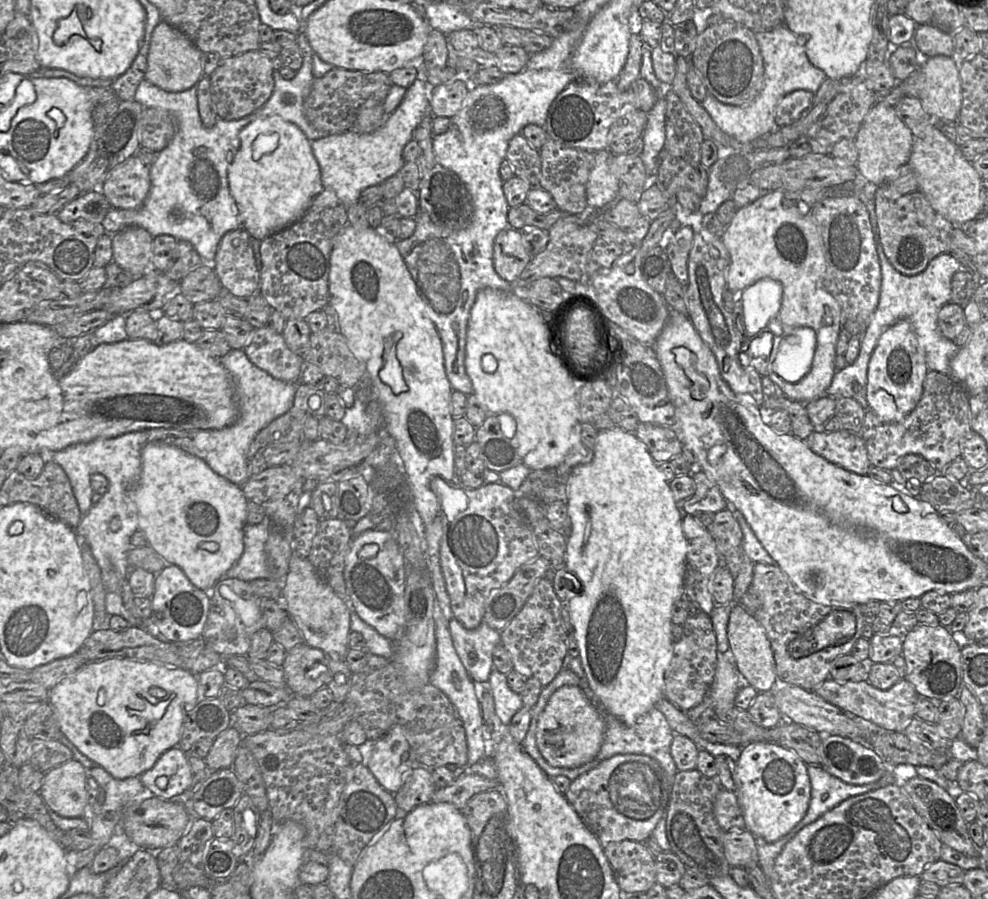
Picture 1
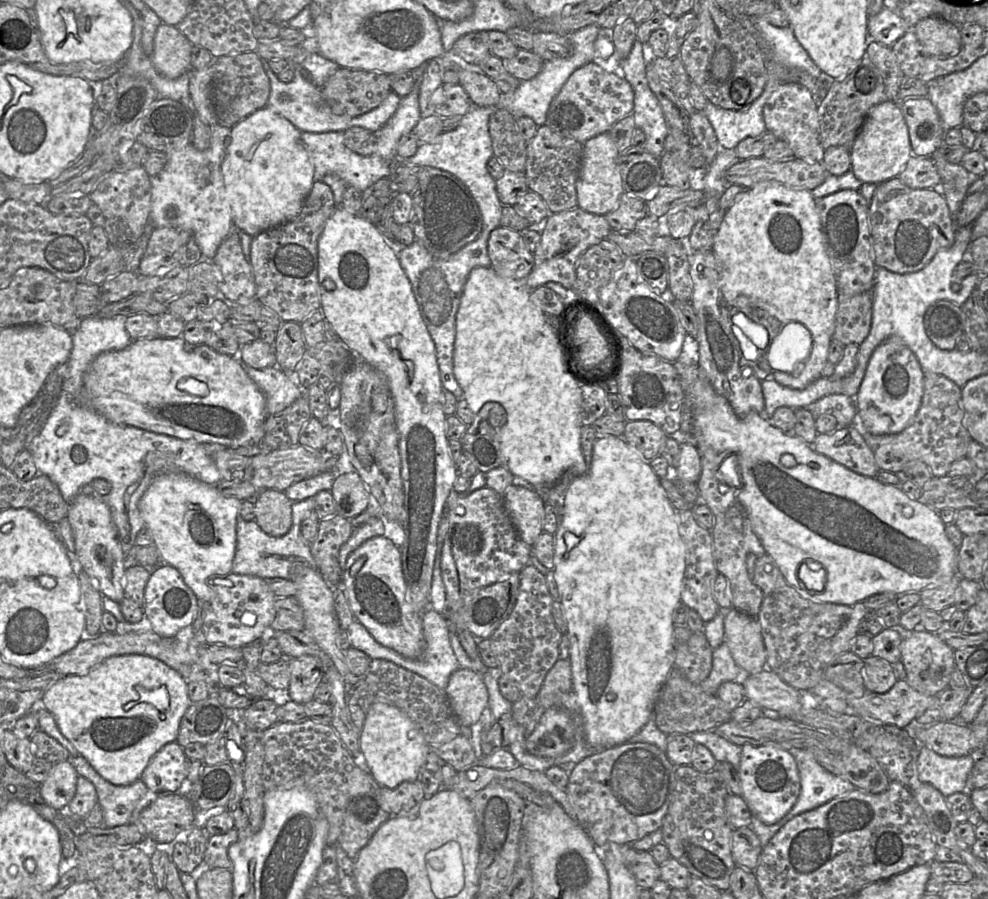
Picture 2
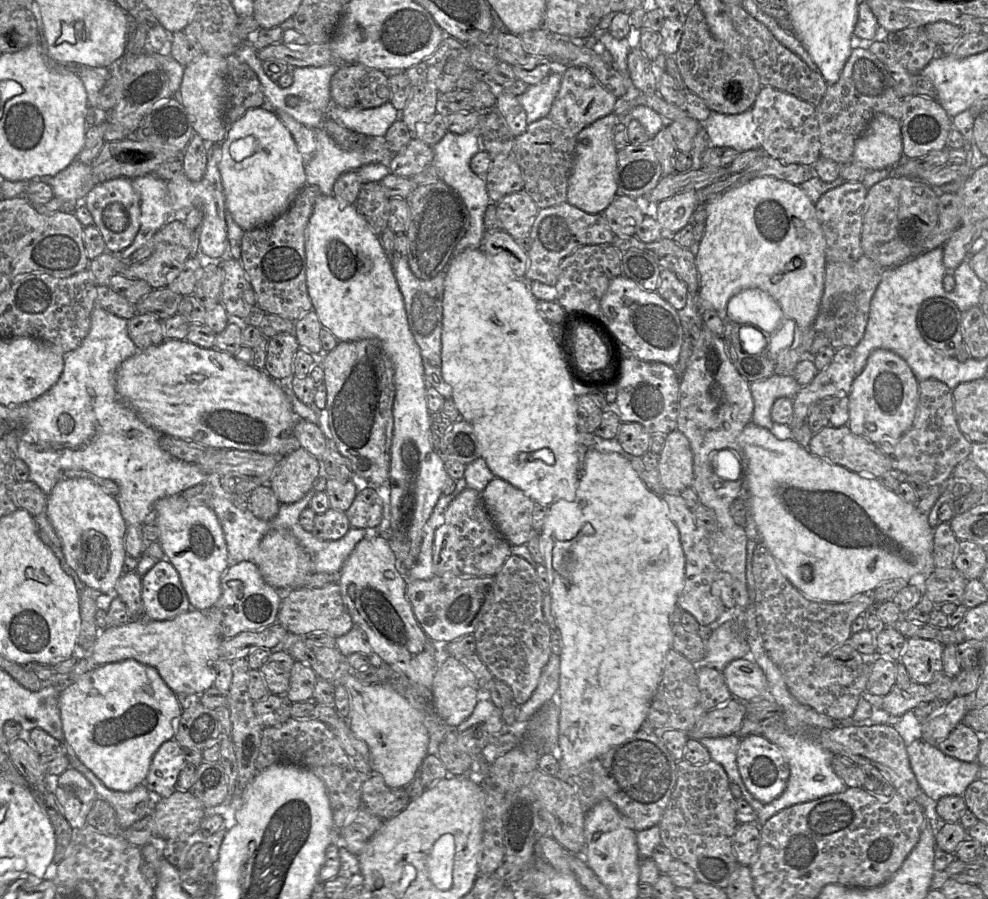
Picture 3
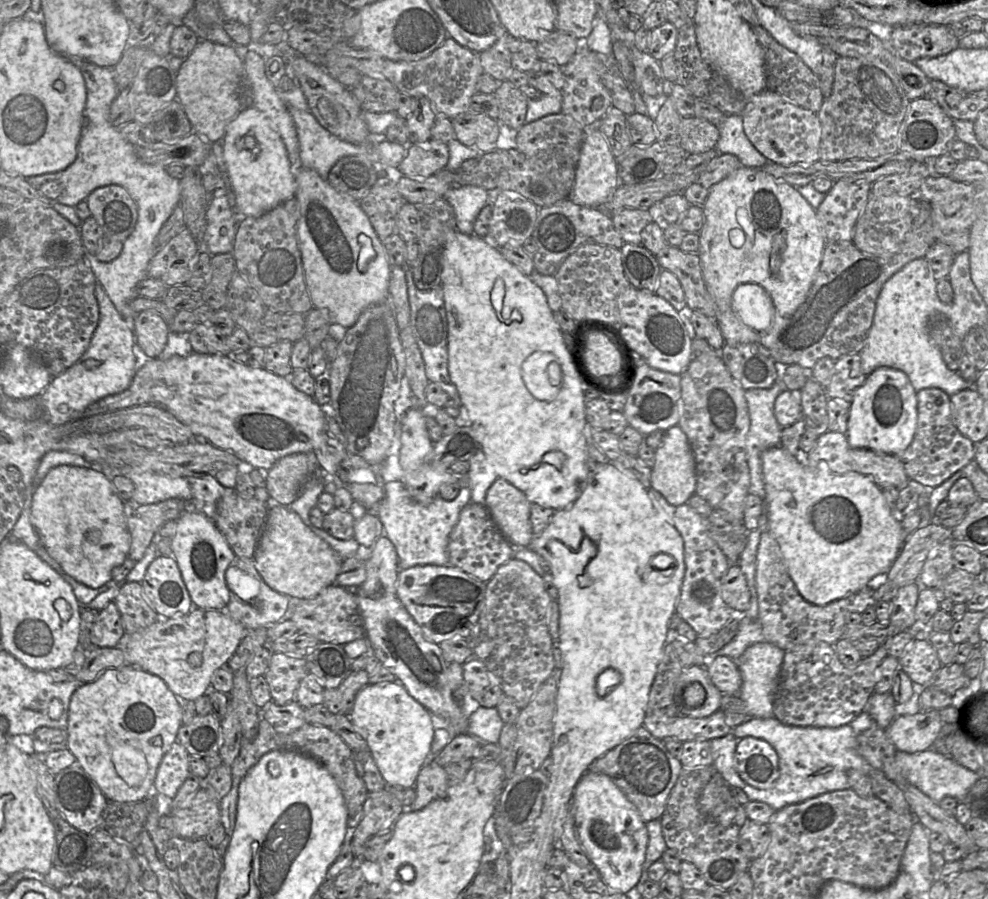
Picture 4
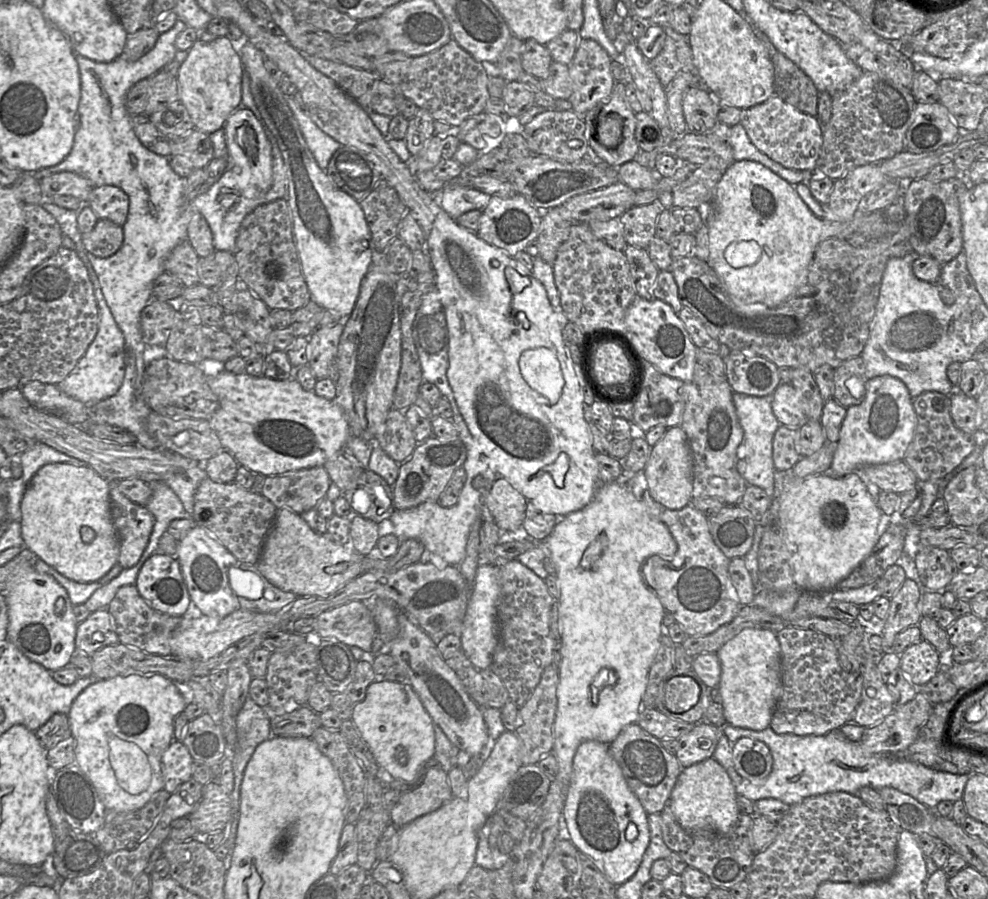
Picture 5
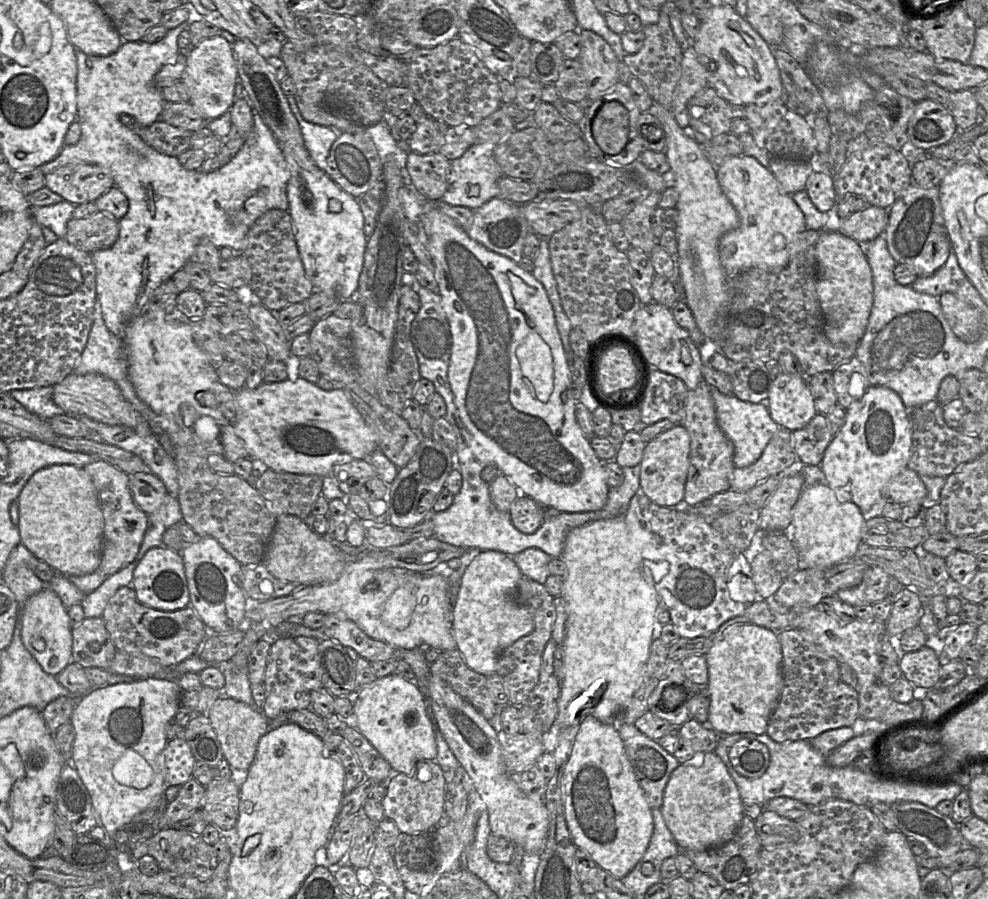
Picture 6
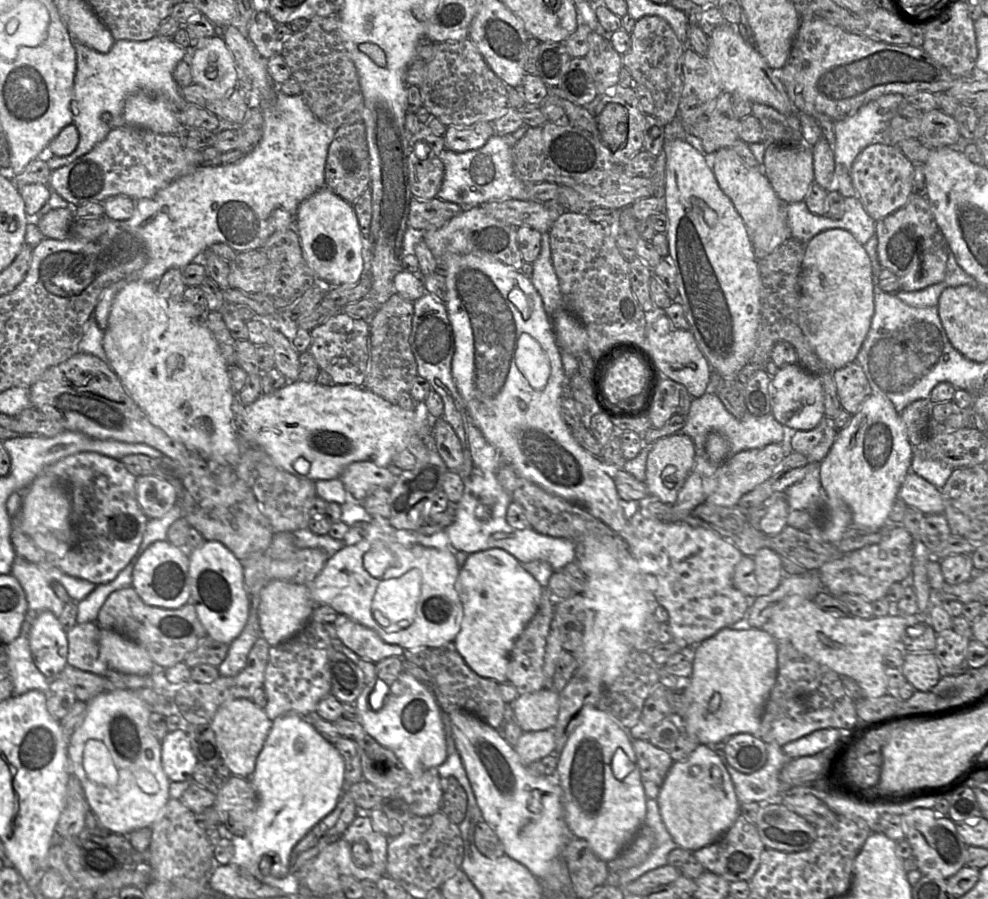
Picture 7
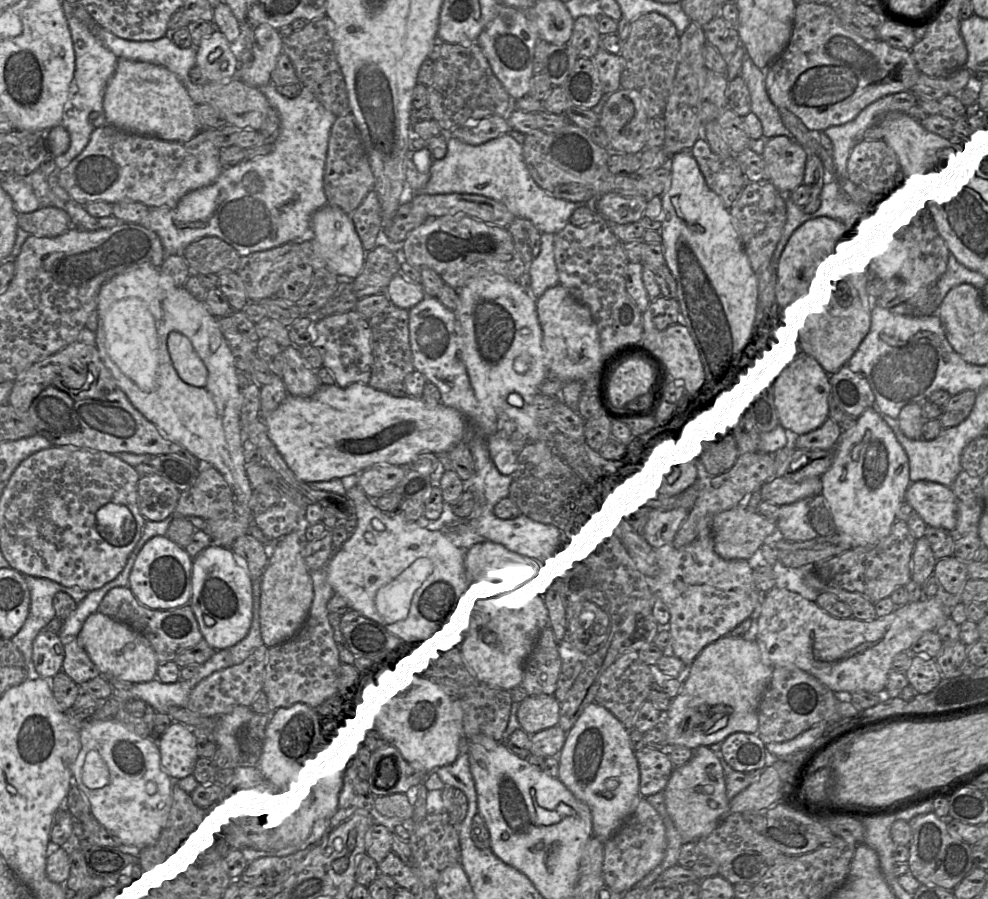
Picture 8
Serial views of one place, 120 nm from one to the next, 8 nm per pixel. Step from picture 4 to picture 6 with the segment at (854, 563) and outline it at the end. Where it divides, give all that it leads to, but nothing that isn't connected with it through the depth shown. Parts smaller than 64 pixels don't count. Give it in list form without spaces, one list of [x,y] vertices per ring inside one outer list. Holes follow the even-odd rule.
[[[827,484],[805,486],[792,510],[790,540],[798,553],[799,569],[826,569],[853,558],[862,544],[866,519],[851,501],[850,485],[836,489]]]

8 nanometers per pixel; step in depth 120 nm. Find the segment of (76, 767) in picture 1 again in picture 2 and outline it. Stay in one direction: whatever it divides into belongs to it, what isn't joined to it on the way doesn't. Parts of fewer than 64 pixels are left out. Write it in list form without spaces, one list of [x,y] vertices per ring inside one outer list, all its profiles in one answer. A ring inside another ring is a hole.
[[[69,759],[54,764],[48,777],[40,784],[43,800],[55,810],[66,812],[75,796],[78,777]]]

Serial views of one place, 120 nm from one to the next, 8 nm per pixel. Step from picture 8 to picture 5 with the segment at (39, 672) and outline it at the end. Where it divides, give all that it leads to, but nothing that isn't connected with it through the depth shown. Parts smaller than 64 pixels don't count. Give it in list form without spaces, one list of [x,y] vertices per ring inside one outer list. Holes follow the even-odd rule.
[[[21,562],[10,576],[3,596],[8,613],[7,640],[49,672],[69,666],[78,623],[65,588],[52,576],[37,572],[29,562]]]

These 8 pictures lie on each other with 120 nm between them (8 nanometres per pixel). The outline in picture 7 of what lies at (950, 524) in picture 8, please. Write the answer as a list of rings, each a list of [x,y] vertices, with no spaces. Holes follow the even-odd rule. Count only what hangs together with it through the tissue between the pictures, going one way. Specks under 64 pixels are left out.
[[[911,470],[901,485],[898,498],[925,515],[944,514],[941,490]]]

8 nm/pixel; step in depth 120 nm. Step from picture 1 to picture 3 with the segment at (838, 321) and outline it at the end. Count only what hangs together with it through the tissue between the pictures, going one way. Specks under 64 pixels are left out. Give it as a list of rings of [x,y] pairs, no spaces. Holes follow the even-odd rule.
[[[758,177],[752,179],[740,186],[734,187],[721,195],[718,195],[710,199],[706,203],[707,218],[705,222],[705,233],[695,249],[690,249],[696,256],[696,264],[699,272],[699,297],[705,305],[711,306],[715,309],[723,325],[727,321],[727,305],[731,297],[739,293],[740,291],[748,288],[758,288],[768,293],[780,306],[784,319],[792,319],[795,322],[795,333],[792,345],[781,351],[776,359],[774,374],[783,376],[792,376],[793,371],[797,363],[802,359],[813,359],[813,356],[809,354],[810,346],[813,341],[813,330],[812,325],[819,311],[820,302],[822,299],[824,285],[825,285],[825,274],[827,266],[826,256],[826,240],[817,217],[816,204],[814,204],[808,195],[802,190],[800,186],[792,184],[787,181],[778,180],[774,177]]]

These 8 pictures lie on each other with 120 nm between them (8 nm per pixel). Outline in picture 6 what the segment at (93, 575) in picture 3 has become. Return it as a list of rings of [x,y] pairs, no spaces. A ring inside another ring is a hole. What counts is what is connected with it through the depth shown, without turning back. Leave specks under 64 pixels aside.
[[[52,465],[37,471],[26,483],[18,499],[21,544],[40,561],[65,576],[81,576],[95,572],[101,563],[104,541],[104,519],[96,488],[83,467]]]

